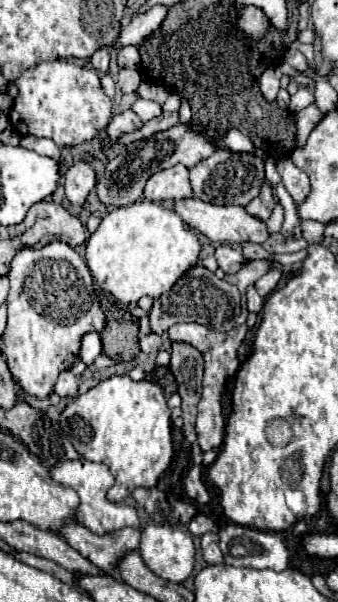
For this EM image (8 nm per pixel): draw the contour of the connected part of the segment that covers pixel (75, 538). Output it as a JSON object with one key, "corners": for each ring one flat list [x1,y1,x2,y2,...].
{"corners":[[73,520,63,522,59,536,65,538,67,544,83,558,89,558,89,562,95,564,101,572,109,574,113,574,117,560,129,550,137,550,137,542,141,542,141,532,137,528,121,528,99,536]]}

